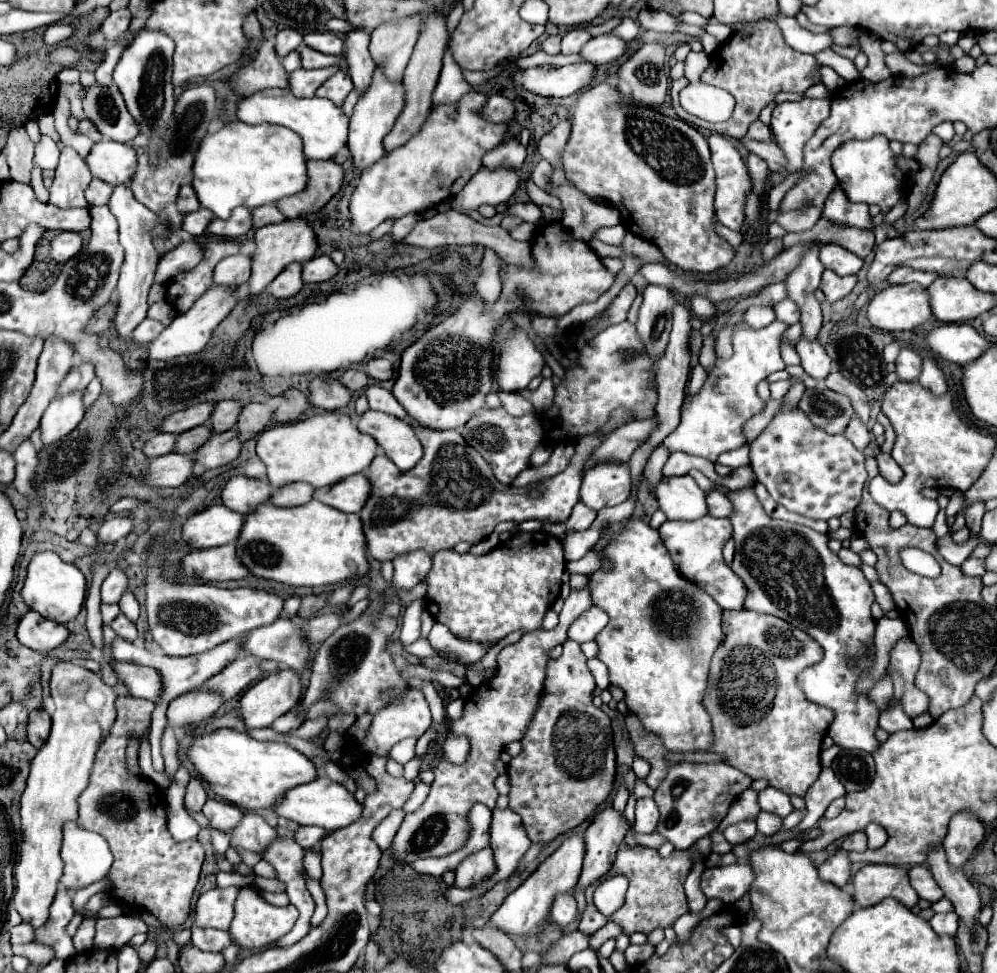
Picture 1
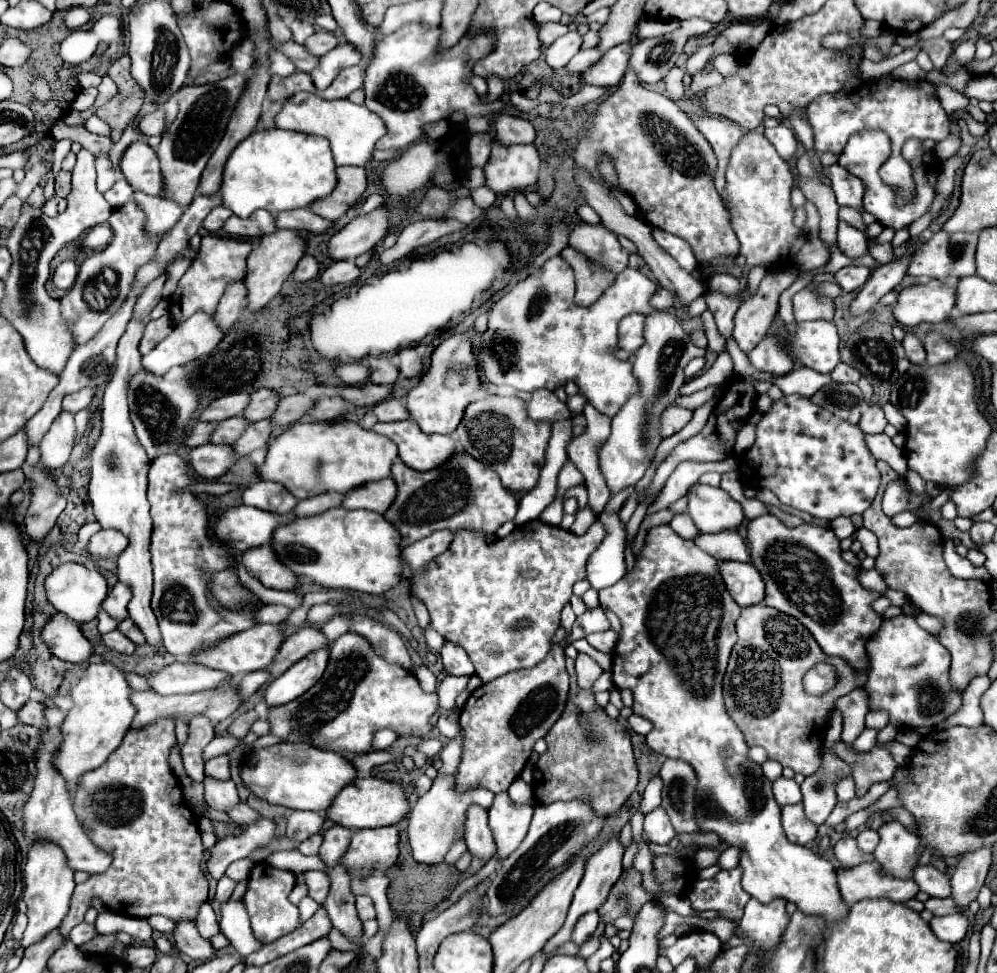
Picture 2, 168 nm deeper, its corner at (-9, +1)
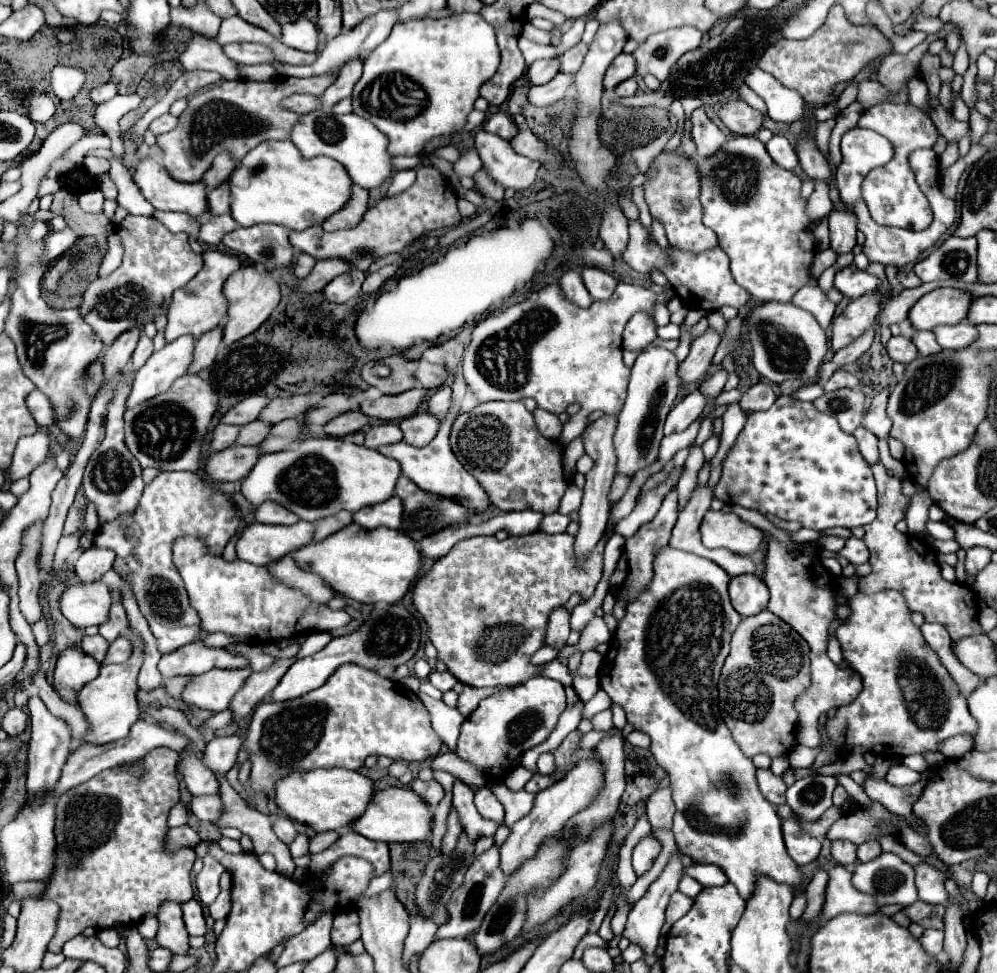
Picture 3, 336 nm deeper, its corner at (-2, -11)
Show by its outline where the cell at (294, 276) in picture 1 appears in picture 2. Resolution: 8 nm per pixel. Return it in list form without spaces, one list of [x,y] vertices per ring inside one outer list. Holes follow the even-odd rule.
[[[305,254],[305,256],[299,260],[297,268],[293,270],[291,280],[293,280],[293,282],[307,282],[307,280],[313,280],[317,274],[319,274],[317,260],[315,260],[311,254]]]

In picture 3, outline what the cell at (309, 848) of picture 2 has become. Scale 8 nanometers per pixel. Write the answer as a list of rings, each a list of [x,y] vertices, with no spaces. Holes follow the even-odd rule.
[[[298,834],[298,836],[288,844],[288,848],[290,848],[290,854],[292,854],[294,858],[308,854],[308,836],[306,836],[306,834]]]

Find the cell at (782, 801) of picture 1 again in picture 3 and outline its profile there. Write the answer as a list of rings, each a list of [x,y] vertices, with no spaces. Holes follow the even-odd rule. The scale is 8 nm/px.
[[[758,768],[756,770],[756,780],[758,780],[758,786],[760,786],[760,792],[764,794],[764,798],[772,804],[786,804],[786,784],[782,780],[782,776],[774,776],[772,770],[762,770]]]

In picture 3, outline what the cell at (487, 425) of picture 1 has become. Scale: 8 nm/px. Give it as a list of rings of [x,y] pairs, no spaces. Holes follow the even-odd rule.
[[[484,402],[466,414],[460,414],[450,432],[450,446],[464,468],[478,478],[478,482],[488,492],[492,504],[502,512],[514,510],[536,510],[542,514],[552,514],[558,510],[560,498],[568,488],[568,480],[562,472],[562,448],[558,442],[544,438],[534,422],[532,412],[526,410],[524,402]]]

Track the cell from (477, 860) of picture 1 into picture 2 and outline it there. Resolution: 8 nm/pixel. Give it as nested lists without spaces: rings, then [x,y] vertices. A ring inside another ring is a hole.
[[[471,806],[467,810],[467,832],[465,832],[465,844],[471,852],[471,856],[489,862],[495,854],[495,842],[487,824],[487,810],[479,806]]]

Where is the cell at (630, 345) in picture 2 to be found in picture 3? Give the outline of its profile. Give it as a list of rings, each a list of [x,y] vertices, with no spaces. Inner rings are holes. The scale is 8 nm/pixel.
[[[636,312],[624,328],[622,346],[630,348],[630,350],[644,350],[656,338],[656,328],[658,326],[656,326],[656,320],[652,314]]]

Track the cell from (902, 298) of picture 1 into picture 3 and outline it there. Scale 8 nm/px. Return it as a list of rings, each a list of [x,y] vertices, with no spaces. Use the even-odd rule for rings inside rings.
[[[936,288],[922,296],[910,310],[910,324],[918,330],[934,330],[940,324],[958,324],[968,316],[974,296],[960,288]]]

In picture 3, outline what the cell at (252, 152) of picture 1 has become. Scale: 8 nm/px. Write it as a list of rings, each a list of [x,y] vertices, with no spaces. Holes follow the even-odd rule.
[[[264,142],[250,150],[230,174],[230,214],[240,226],[282,224],[290,230],[320,226],[336,210],[344,208],[352,192],[352,180],[344,166],[332,158],[306,160],[290,142]]]

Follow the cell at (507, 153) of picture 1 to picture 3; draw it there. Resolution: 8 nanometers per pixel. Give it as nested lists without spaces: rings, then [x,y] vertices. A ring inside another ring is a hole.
[[[496,112],[496,114],[492,114],[492,116],[484,122],[484,130],[494,132],[494,134],[506,138],[506,140],[510,140],[512,136],[516,136],[516,132],[518,132],[512,116],[506,114],[506,112]]]

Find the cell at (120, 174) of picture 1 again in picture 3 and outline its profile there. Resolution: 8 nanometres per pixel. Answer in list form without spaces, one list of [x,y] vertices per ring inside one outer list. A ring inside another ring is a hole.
[[[144,158],[134,174],[144,198],[164,212],[184,212],[200,218],[208,214],[208,188],[204,182],[176,182],[154,158]]]

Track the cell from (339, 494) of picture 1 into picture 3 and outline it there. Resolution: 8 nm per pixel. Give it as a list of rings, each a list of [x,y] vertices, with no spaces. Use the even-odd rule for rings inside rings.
[[[392,496],[390,500],[382,502],[382,504],[376,504],[376,506],[368,506],[364,510],[358,510],[354,514],[354,522],[360,524],[362,528],[366,530],[372,530],[372,528],[380,528],[380,526],[386,526],[386,528],[400,528],[400,522],[402,522],[402,502],[400,498]]]

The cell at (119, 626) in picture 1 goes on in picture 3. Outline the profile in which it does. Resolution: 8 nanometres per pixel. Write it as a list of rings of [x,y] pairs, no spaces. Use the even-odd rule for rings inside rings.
[[[116,638],[110,648],[108,648],[108,654],[104,658],[102,664],[112,664],[112,662],[126,662],[128,656],[132,654],[132,644],[126,640],[126,638]]]

